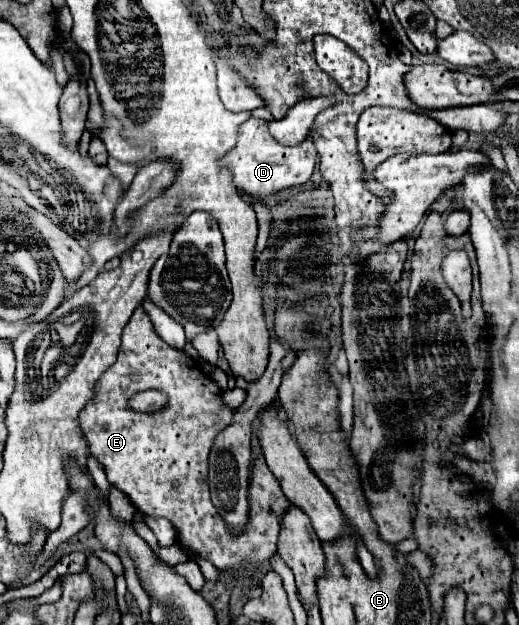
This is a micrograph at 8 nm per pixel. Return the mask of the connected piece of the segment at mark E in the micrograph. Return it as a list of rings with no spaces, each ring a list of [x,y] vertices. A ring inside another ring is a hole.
[[[136,308],[122,332],[118,360],[100,378],[94,400],[80,412],[80,424],[90,444],[90,452],[102,464],[108,482],[124,492],[140,512],[168,518],[176,528],[180,546],[192,548],[218,570],[244,572],[244,566],[254,570],[266,564],[270,556],[276,554],[278,540],[278,554],[294,570],[298,592],[308,604],[312,604],[316,596],[316,580],[324,570],[322,544],[310,518],[298,506],[292,504],[286,512],[288,500],[282,494],[276,476],[268,470],[264,456],[254,464],[250,520],[242,534],[232,536],[210,502],[206,460],[214,436],[230,424],[232,414],[232,410],[222,406],[216,382],[206,378],[200,364],[182,350],[168,346],[154,332],[144,308]],[[144,390],[166,392],[168,406],[156,414],[130,412],[126,408],[128,398]]]

